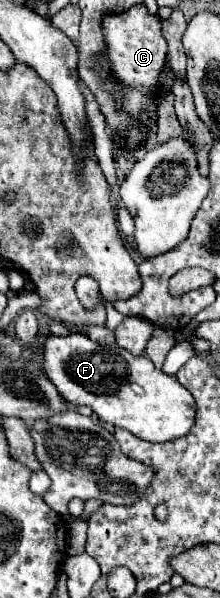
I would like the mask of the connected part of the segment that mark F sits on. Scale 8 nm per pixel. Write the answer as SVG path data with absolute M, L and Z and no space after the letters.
M85 334L49 336L45 342L43 372L69 404L89 406L99 420L125 428L147 442L167 442L185 436L195 424L197 404L175 376L157 370L147 356L131 356L117 344L99 344Z

